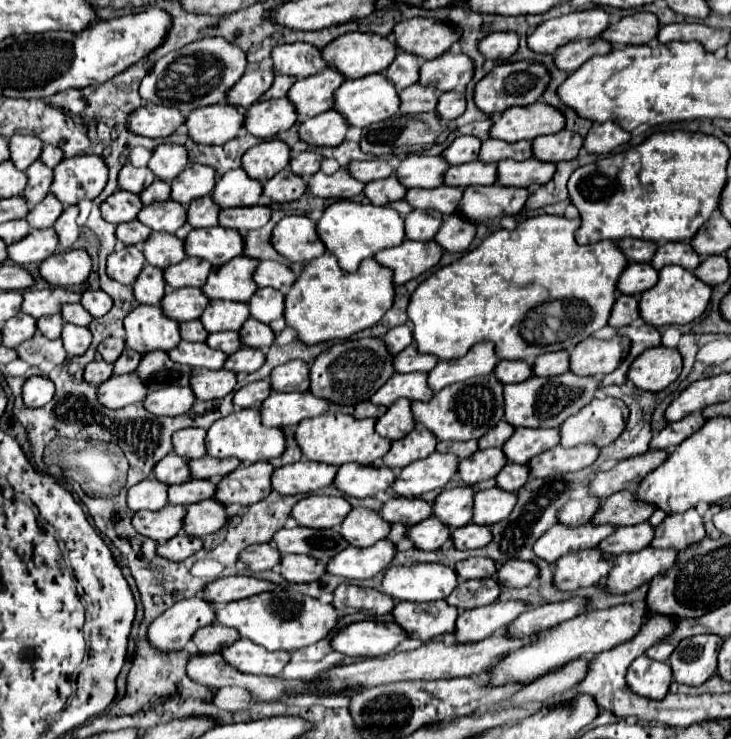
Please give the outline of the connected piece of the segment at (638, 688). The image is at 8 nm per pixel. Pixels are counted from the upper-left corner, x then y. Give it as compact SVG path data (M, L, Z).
M638 656L626 674L626 682L632 692L646 698L664 698L672 682L672 670L664 662L654 662L648 656Z

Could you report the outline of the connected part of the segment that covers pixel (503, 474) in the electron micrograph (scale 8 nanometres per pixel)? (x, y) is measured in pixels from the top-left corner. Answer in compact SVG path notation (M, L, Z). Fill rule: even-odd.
M508 462L496 476L496 482L500 488L504 488L508 492L518 492L518 488L522 488L522 484L528 480L528 476L530 476L528 464L510 464Z

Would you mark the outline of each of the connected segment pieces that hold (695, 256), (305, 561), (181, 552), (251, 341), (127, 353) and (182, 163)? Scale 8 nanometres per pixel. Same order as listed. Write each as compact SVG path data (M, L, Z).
M678 242L678 244L660 244L652 264L656 270L668 266L668 264L678 264L686 270L696 270L698 264L702 262L700 254L694 252L690 242Z
M282 556L280 572L288 582L314 582L326 574L326 562L312 556Z
M178 534L178 536L174 536L172 540L160 544L160 546L158 546L158 554L160 554L162 558L180 562L180 560L196 554L198 550L202 550L202 546L204 546L204 544L202 544L200 538L186 536L186 534Z
M250 318L240 328L240 340L244 346L250 346L250 348L270 348L274 342L274 332L268 324L262 324L260 320Z
M126 348L122 352L122 356L114 362L114 374L130 374L130 372L134 372L134 368L138 368L138 360L142 360L142 356L138 356L138 352Z
M160 144L148 162L148 168L156 178L170 182L178 176L188 164L188 152L182 144Z

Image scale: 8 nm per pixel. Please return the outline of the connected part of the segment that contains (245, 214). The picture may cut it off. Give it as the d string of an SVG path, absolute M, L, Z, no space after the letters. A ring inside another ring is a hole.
M250 206L250 208L224 208L220 212L220 226L234 228L240 232L248 232L254 228L262 228L272 216L270 206Z

